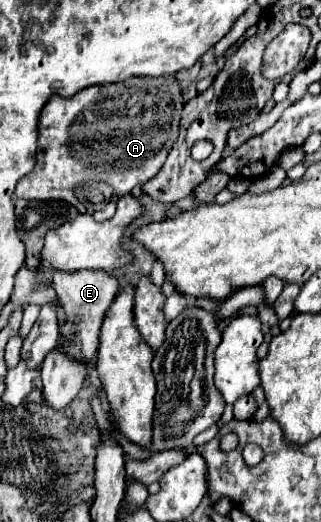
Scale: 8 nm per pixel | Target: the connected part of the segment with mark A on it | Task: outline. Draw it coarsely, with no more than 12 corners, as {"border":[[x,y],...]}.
{"border":[[174,75],[52,95],[20,199],[80,205],[160,171]]}

